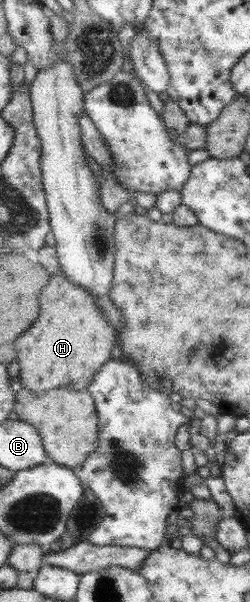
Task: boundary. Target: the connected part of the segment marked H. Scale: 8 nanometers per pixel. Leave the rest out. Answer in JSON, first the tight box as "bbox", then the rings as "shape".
{"bbox":[16,269,117,393],"shape":[[[61,269],[52,275],[48,288],[44,288],[40,304],[40,320],[36,320],[36,324],[24,332],[16,344],[21,385],[34,393],[61,387],[76,390],[88,388],[96,373],[113,358],[112,350],[117,342],[115,328],[99,309],[97,298],[83,286],[68,280]]]}

